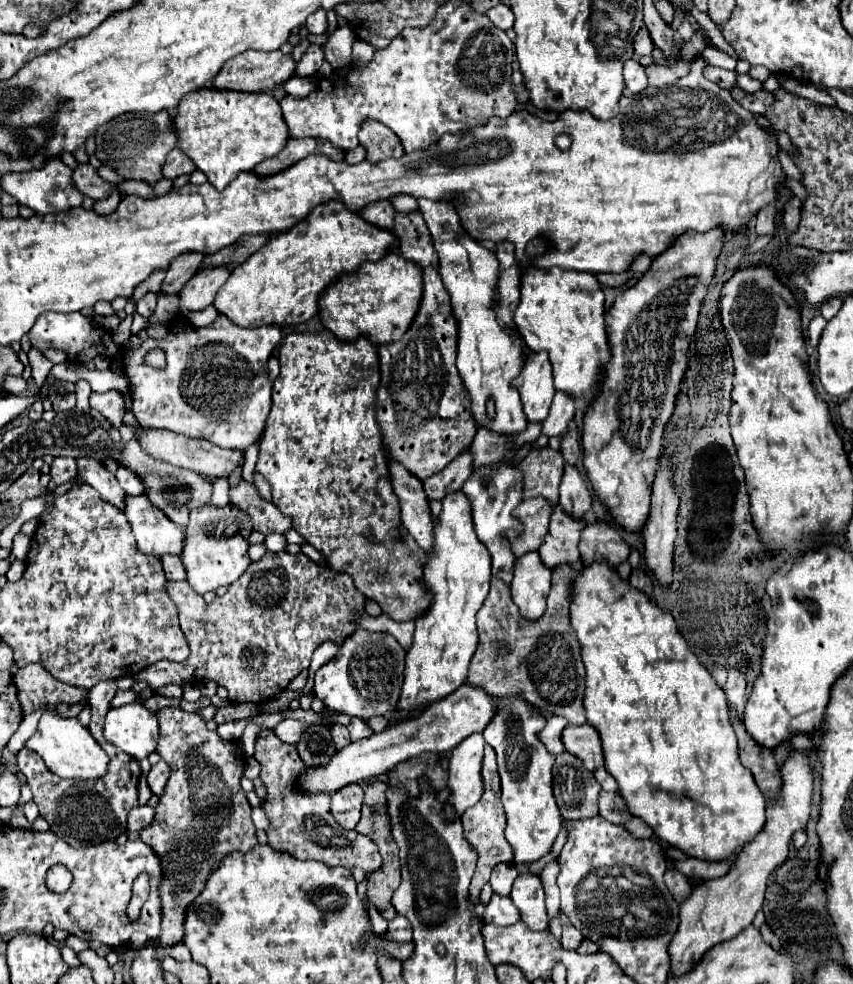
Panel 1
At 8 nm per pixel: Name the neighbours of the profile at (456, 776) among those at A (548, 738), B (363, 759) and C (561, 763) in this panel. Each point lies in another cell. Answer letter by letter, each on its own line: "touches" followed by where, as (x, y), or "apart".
A: apart
B: touches (466, 739)
C: apart

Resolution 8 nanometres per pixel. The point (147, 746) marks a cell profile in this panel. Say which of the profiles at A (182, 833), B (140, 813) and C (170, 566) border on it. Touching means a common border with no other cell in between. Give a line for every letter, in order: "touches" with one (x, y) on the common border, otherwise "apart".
A: touches (159, 730)
B: apart
C: apart

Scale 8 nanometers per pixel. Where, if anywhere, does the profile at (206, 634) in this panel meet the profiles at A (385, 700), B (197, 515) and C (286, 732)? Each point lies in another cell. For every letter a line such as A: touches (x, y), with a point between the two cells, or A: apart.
A: touches (348, 636)
B: touches (242, 574)
C: apart

